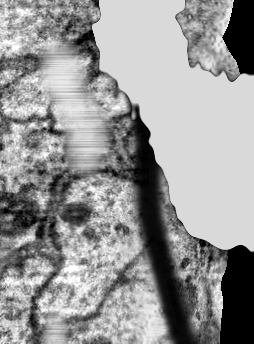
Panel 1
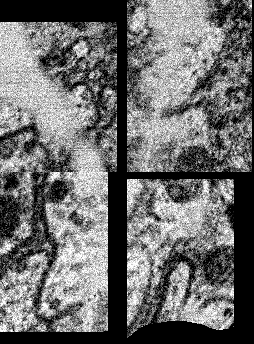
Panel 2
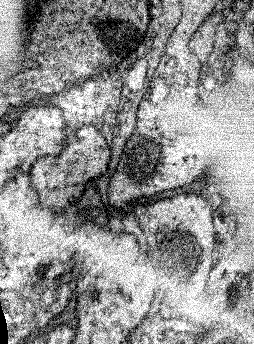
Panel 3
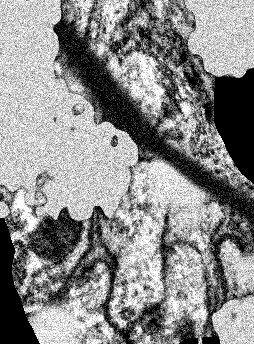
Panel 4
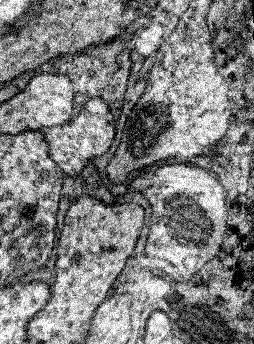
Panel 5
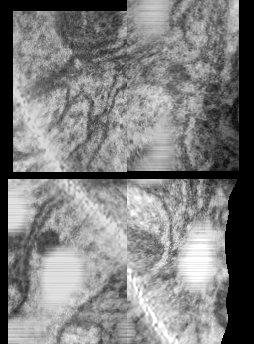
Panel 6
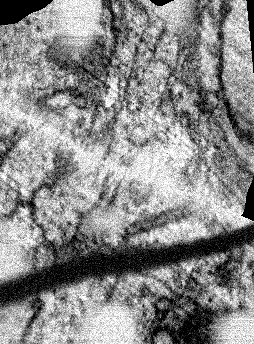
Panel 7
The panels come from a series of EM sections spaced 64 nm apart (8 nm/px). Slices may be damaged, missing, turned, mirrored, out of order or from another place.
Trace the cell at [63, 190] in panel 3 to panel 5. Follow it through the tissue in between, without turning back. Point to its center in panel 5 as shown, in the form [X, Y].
[94, 133]

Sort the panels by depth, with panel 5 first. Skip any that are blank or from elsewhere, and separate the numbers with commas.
5, 3, 7, 2, 4, 1, 6

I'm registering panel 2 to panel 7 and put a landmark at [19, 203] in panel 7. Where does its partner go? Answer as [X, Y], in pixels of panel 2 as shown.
[18, 126]

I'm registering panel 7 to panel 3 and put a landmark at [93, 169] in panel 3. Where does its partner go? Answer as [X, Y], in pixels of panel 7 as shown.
[84, 206]

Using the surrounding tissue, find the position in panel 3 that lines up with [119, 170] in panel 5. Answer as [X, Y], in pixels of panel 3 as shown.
[120, 196]

